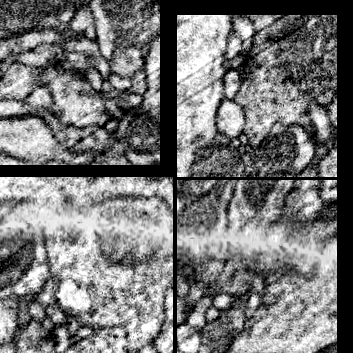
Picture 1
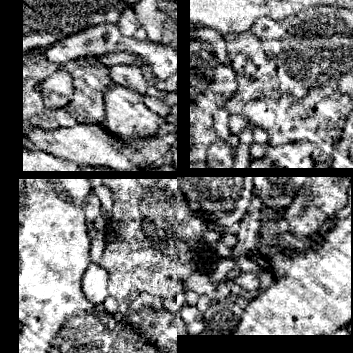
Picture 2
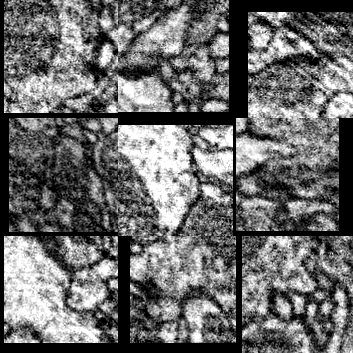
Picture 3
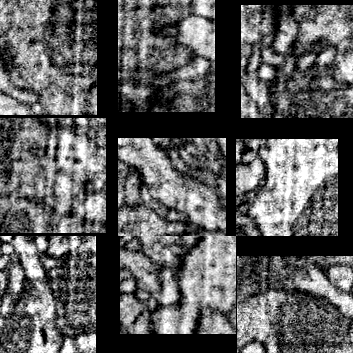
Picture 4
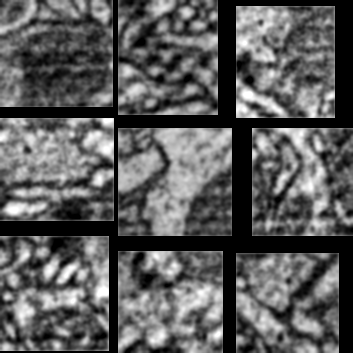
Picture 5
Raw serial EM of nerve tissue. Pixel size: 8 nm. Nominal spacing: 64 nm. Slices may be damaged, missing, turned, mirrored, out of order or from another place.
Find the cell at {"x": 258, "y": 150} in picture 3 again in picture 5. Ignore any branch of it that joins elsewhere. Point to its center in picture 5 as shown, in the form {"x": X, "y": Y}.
{"x": 125, "y": 175}

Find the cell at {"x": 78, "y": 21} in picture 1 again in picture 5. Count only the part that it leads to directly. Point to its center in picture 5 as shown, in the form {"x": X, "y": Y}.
{"x": 100, "y": 13}

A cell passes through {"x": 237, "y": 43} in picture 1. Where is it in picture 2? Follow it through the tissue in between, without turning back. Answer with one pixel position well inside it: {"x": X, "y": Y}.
{"x": 94, "y": 207}

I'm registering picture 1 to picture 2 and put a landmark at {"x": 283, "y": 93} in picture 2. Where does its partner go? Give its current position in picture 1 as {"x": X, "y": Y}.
{"x": 98, "y": 277}

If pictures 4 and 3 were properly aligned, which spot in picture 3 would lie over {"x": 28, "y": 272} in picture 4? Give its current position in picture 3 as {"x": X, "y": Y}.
{"x": 75, "y": 151}

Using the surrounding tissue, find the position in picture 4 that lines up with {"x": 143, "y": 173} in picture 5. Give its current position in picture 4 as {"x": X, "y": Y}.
{"x": 249, "y": 184}

